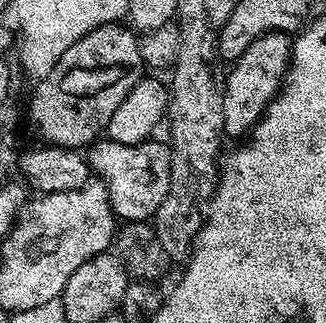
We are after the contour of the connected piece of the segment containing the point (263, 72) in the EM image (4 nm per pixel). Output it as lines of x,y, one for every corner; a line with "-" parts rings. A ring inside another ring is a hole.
267,32
262,34
250,46
246,46
246,54
231,61
228,77
222,80
224,97
222,98
222,114
224,115
224,136
247,137
252,127
258,123
268,103
279,94
284,78
288,74
288,63
292,61
292,40
287,32

